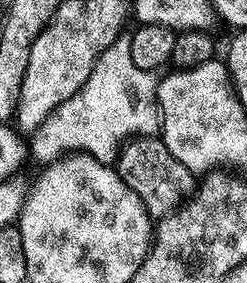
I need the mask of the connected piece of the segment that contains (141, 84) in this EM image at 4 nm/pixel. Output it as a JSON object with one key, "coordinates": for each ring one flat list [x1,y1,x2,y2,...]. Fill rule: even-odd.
{"coordinates":[[119,33,100,53,92,73,88,73,88,81,84,81,80,90,59,105,33,132,32,139,42,147,35,151,33,148,32,155,42,165,53,163,63,153,85,153,110,161,115,158,121,141,131,137,154,137,159,131,155,76,132,61,130,36]]}

